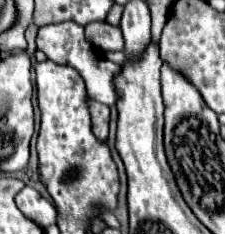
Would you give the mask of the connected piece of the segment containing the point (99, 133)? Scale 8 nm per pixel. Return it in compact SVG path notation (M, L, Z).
M89 101L89 107L91 107L95 137L99 141L103 141L103 139L107 139L107 131L109 131L109 107L103 103L95 103L95 101Z

